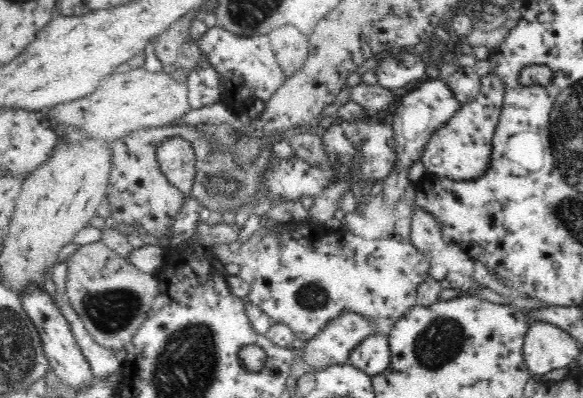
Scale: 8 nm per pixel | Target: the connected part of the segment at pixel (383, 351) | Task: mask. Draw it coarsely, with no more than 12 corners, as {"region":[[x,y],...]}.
{"region":[[373,333],[349,356],[349,364],[374,376],[391,363],[387,335]]}

